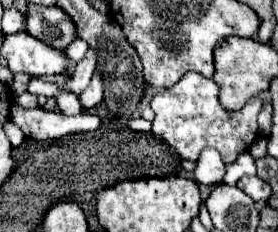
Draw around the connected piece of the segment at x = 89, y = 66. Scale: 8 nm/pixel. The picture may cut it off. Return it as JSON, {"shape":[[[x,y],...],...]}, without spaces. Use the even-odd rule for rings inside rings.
{"shape":[[[89,49],[87,55],[83,57],[83,61],[75,67],[75,73],[73,73],[71,81],[69,83],[53,83],[53,89],[59,91],[59,87],[63,87],[63,89],[69,89],[69,91],[75,91],[75,93],[85,91],[89,87],[89,83],[91,83],[95,65],[97,65],[97,51]]]}

